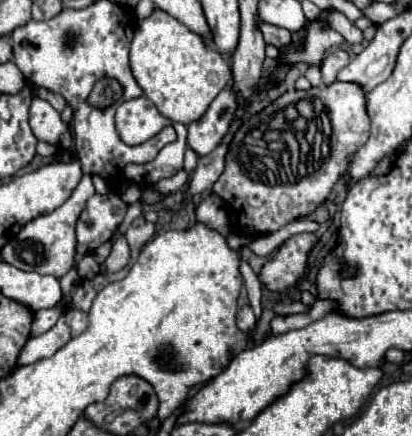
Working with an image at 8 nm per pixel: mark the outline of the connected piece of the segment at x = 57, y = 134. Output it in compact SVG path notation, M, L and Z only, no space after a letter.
M34 97L30 105L30 127L36 139L50 145L60 145L70 139L70 127L62 121L60 113L44 99Z

